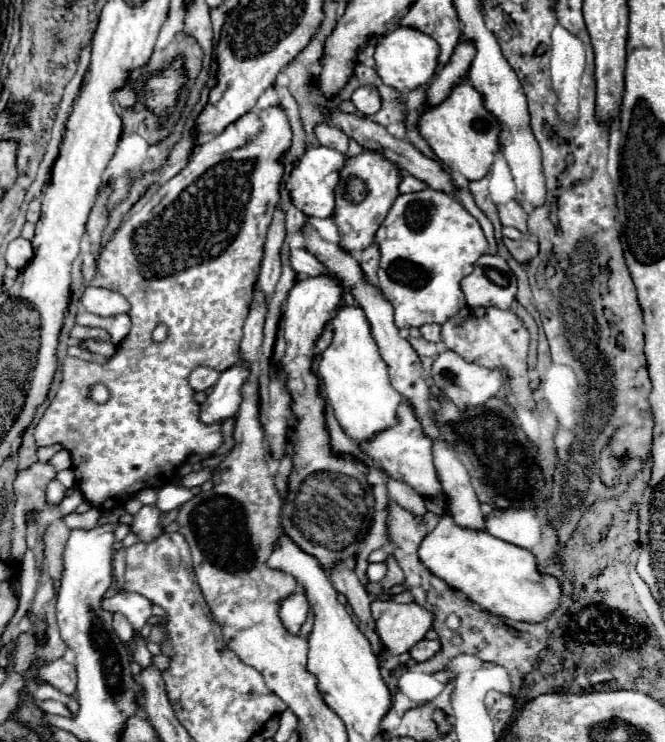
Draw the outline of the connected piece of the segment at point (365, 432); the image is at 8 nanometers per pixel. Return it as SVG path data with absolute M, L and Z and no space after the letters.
M342 306L330 324L334 328L334 338L332 344L322 352L322 360L318 364L318 374L326 390L326 401L348 438L358 444L366 444L372 440L372 436L376 436L376 432L398 424L396 410L402 402L402 396L390 384L388 364L378 354L378 346L370 334L370 324L362 308Z

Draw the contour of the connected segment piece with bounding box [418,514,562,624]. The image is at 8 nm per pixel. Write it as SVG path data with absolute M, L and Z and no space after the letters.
M444 514L434 532L422 540L418 554L434 576L442 578L448 586L462 590L490 614L538 624L548 620L560 606L560 582L550 574L538 572L536 556L530 550L504 542L488 532L460 528L448 514Z

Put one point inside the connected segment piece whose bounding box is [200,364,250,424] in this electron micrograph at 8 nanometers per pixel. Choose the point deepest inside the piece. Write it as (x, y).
(224, 401)

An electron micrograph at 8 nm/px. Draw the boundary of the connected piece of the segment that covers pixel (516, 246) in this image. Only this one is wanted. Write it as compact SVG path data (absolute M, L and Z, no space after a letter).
M504 238L504 244L508 246L510 254L512 254L520 264L530 262L534 256L538 256L538 250L540 250L540 246L536 244L534 238L522 238L522 240Z

